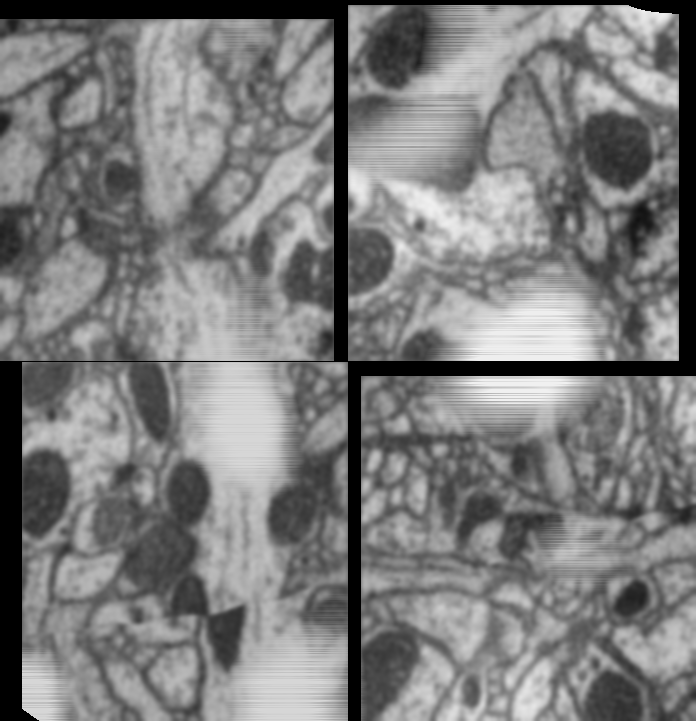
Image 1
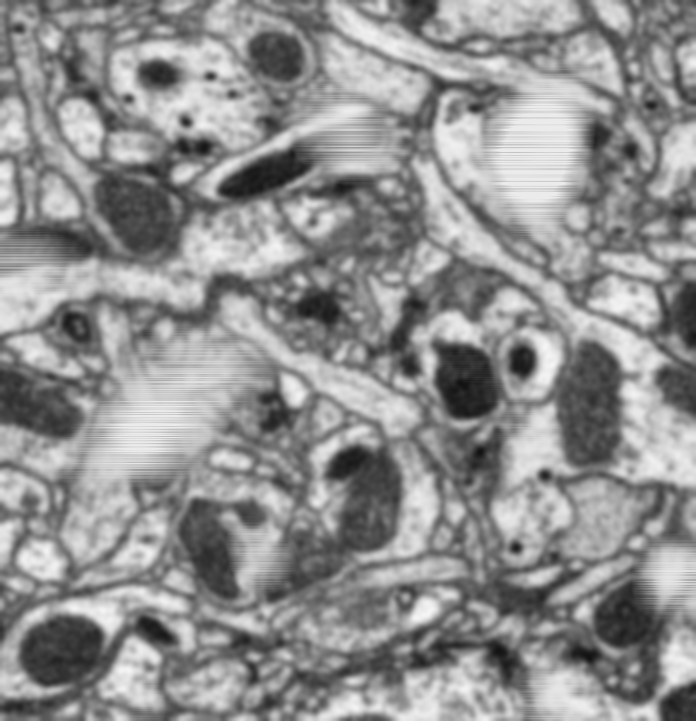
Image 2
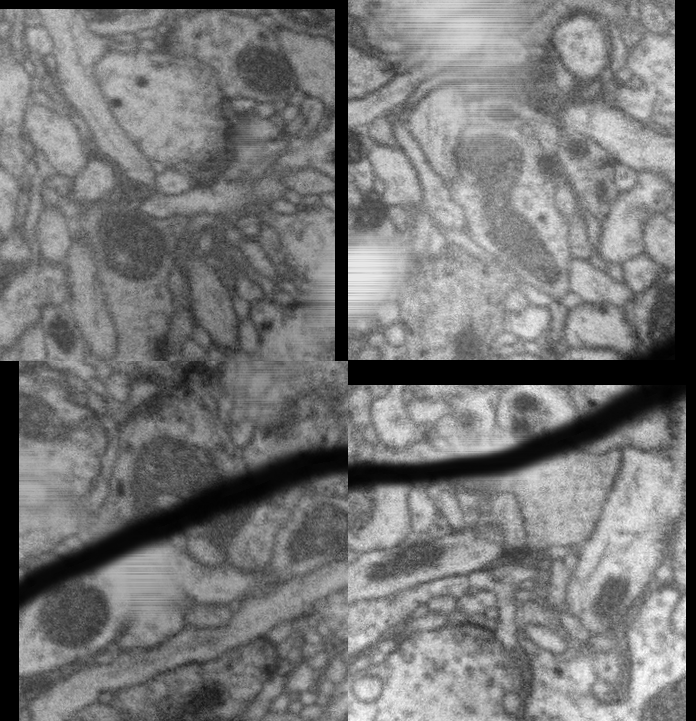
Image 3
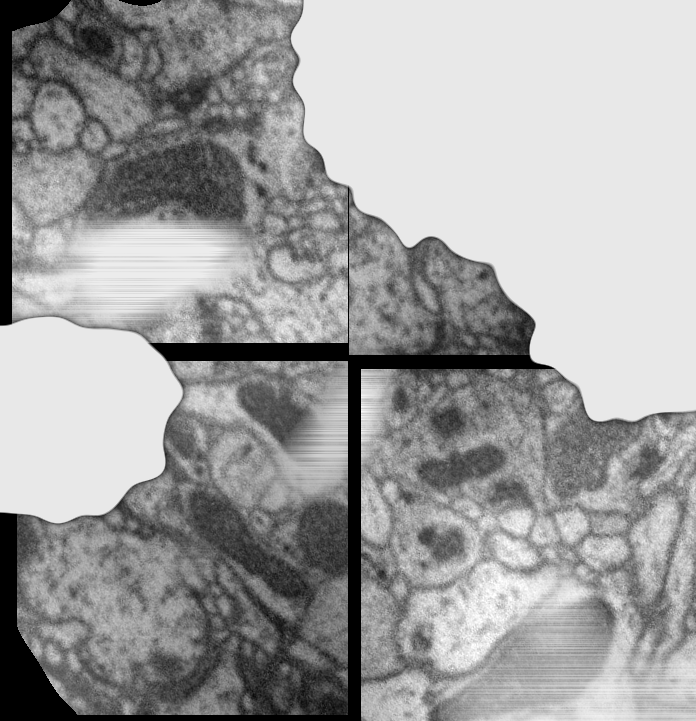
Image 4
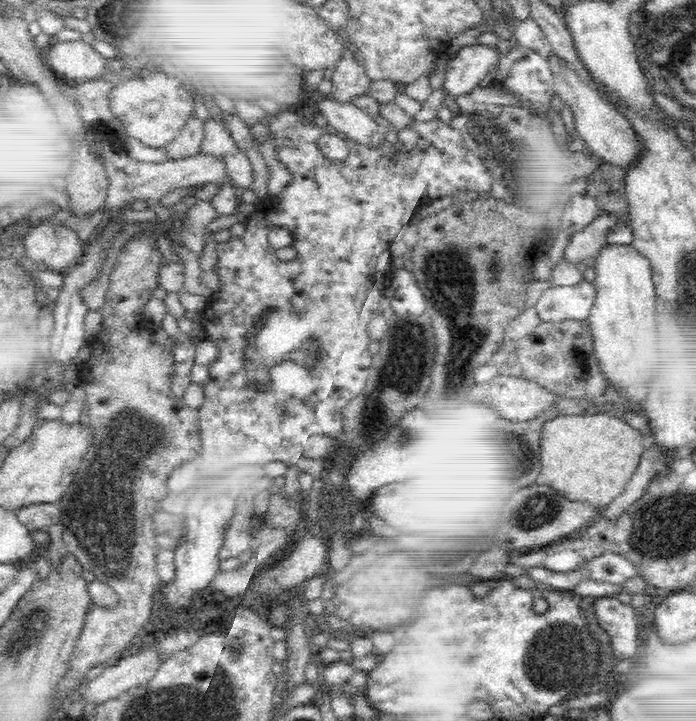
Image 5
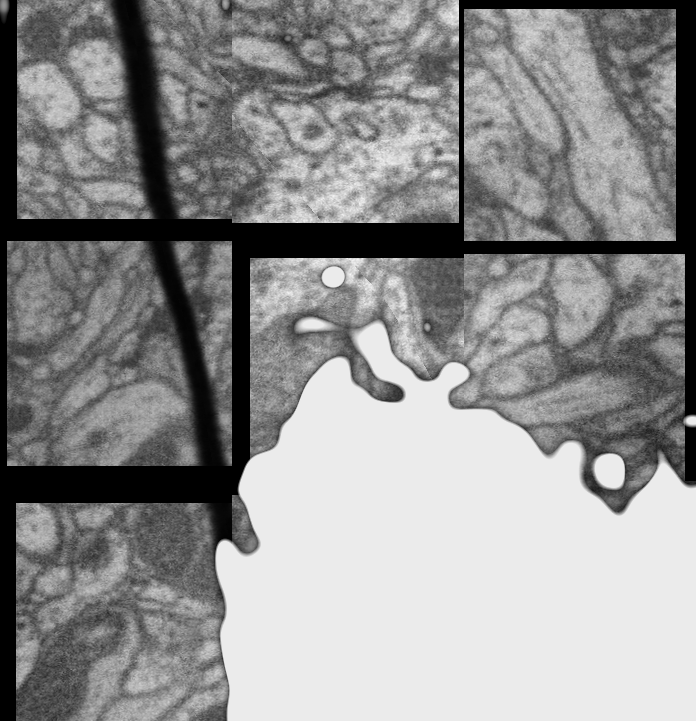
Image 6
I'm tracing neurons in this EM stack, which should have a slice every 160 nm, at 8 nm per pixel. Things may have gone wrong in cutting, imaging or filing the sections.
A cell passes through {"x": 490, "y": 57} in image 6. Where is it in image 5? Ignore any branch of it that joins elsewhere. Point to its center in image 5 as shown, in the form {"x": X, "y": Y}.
{"x": 608, "y": 134}

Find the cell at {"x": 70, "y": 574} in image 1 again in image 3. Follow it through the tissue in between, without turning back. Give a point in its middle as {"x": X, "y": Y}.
{"x": 60, "y": 139}

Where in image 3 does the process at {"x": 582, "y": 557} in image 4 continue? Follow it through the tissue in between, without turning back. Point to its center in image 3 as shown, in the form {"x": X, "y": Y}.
{"x": 623, "y": 235}

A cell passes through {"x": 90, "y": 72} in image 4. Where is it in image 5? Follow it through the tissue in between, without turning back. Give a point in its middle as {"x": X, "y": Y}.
{"x": 41, "y": 471}

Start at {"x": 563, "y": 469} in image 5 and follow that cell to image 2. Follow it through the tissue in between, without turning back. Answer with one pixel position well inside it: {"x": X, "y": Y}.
{"x": 607, "y": 512}

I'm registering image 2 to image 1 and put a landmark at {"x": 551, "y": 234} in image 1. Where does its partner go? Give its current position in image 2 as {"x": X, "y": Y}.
{"x": 523, "y": 571}

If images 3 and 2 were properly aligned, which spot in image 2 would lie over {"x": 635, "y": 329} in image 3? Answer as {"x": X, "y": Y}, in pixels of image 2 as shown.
{"x": 644, "y": 292}

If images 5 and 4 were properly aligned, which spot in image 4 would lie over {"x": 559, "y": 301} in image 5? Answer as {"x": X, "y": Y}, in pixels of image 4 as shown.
{"x": 491, "y": 532}

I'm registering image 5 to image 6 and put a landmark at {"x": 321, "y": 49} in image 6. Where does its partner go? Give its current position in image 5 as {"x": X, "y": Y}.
{"x": 354, "y": 86}

